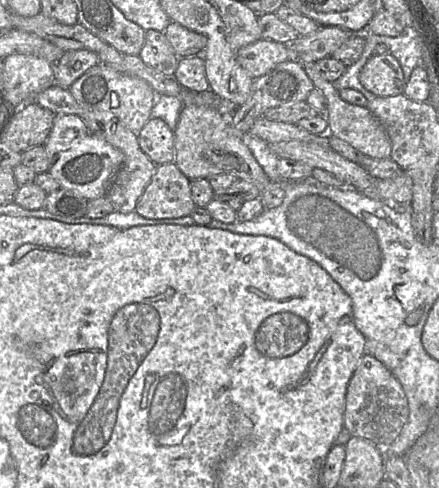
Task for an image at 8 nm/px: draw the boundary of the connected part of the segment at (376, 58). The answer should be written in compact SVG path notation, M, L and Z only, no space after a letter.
M391 54L372 55L360 70L359 80L378 97L403 94L406 86L401 65Z

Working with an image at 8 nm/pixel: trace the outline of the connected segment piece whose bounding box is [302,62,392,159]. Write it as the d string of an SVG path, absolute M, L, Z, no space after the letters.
M316 62L302 64L307 75L313 81L314 88L321 90L326 98L328 105L328 112L326 114L328 123L327 134L347 142L365 156L376 159L389 158L392 151L391 141L379 120L370 112L370 110L367 107L353 105L344 101L340 97L339 90L336 89L333 83L320 76Z

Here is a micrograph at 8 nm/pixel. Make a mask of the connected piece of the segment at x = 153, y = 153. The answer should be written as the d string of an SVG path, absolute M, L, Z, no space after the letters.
M151 117L137 137L141 150L156 166L174 162L174 131L164 120Z

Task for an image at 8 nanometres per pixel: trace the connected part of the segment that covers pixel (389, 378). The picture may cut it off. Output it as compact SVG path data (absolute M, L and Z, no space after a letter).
M364 354L346 389L343 412L346 433L370 440L379 447L387 447L400 435L408 416L408 402L399 381L380 361Z

